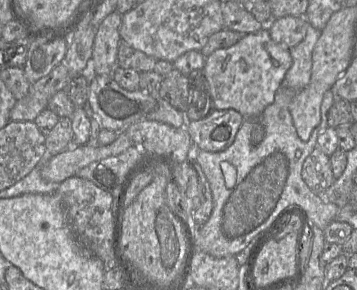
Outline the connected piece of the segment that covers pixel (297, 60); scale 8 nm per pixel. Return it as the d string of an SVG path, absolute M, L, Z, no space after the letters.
M307 22L305 38L289 49L292 66L286 73L281 87L301 90L309 84L312 73L312 53L320 35L321 31Z

